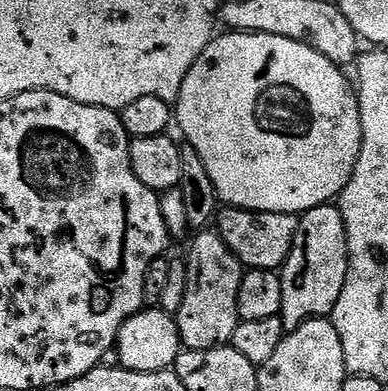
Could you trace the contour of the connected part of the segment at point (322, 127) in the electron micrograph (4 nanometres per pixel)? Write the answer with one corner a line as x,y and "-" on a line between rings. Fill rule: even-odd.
246,31
218,34
212,43
203,49
203,53
191,65
187,77
183,81
181,91
175,100
175,123
181,126
185,134
184,142
195,149
199,161
203,161
203,169
207,169
207,177
211,177
211,185
215,185
217,199
222,204
258,211
259,213
283,213
298,217
316,207
332,204
347,185
356,159
359,157
361,143
360,109
354,88
349,88
345,75
338,64
327,61
323,53
300,39
275,37
274,35
252,35

